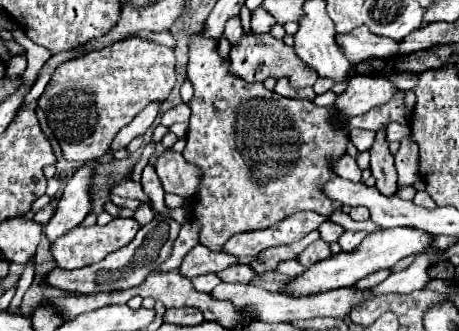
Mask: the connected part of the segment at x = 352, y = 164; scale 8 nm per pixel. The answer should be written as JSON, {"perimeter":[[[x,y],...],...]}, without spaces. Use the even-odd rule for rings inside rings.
{"perimeter":[[[349,154],[341,156],[333,166],[333,172],[341,178],[347,178],[347,180],[361,180],[361,168],[357,166],[357,160]]]}

